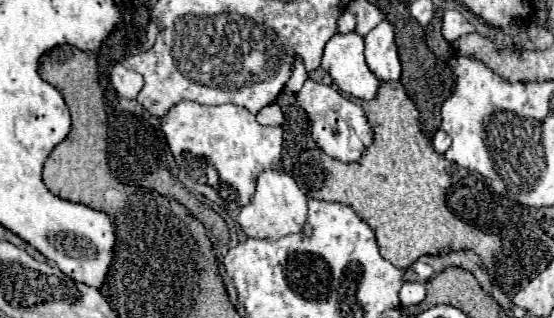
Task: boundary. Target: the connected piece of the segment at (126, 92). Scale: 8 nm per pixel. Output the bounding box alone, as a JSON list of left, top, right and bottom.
[110,63,144,99]

